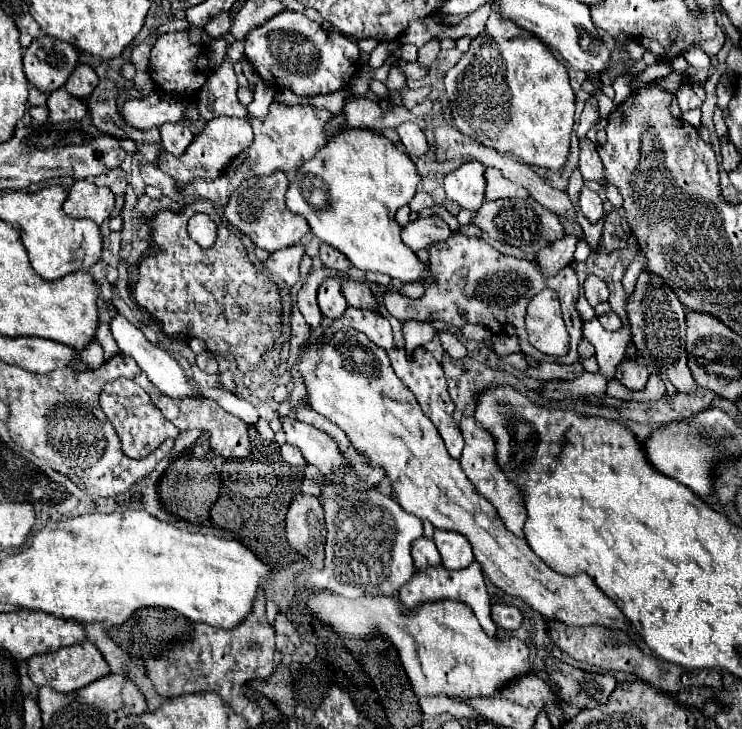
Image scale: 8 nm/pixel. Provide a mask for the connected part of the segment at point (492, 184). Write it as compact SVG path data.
M495 168L485 170L485 200L499 200L499 198L527 198L529 194L525 188L511 184L511 180L503 180Z

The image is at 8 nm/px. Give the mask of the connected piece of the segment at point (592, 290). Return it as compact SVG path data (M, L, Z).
M593 274L587 276L583 288L585 288L585 298L587 298L587 302L589 302L591 306L597 306L597 304L601 304L601 302L605 302L605 300L609 298L609 288L607 288L607 284L605 284L601 278L593 276Z

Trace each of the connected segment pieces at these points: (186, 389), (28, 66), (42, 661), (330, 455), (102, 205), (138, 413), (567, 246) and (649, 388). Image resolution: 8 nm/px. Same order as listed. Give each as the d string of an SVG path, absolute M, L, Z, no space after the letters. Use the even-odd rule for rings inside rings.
M115 316L113 322L111 322L111 332L113 332L113 336L115 336L121 352L127 354L127 356L131 356L131 358L135 358L135 362L139 364L139 368L149 376L149 380L151 380L165 396L171 396L171 398L199 398L199 396L201 396L199 390L195 390L195 388L189 386L187 376L185 376L181 364L179 364L169 352L165 352L165 350L161 350L159 346L151 344L151 342L145 338L145 334L143 334L139 328L135 328L127 318Z
M41 36L27 48L23 68L29 84L45 94L51 94L65 84L69 74L75 70L77 60L79 50L73 44L51 36Z
M83 640L83 642L73 644L73 646L65 646L57 652L51 652L51 654L33 656L27 660L27 664L29 664L29 678L37 686L51 686L51 688L61 690L61 692L79 690L79 688L83 688L83 686L87 686L87 684L91 684L91 682L95 682L111 672L103 654L89 640Z
M283 418L283 432L287 436L287 442L297 446L305 460L321 470L321 474L333 474L337 470L349 470L351 464L341 454L335 440L331 440L325 432L297 422Z
M79 180L69 190L69 198L63 204L63 210L73 218L91 218L97 224L103 224L111 216L115 196L109 188L99 188L93 182Z
M117 378L115 382L109 382L101 390L101 408L107 420L113 424L117 436L121 438L123 452L129 458L141 460L147 454L151 454L157 446L161 446L163 440L179 436L179 430L169 420L165 420L161 410L151 402L149 394L141 386L137 386L133 380Z
M565 234L561 240L555 240L547 248L543 248L537 254L537 264L541 266L541 270L549 276L549 274L557 274L561 268L569 266L579 240L581 240L581 236L577 236L577 234Z
M651 374L645 390L641 390L641 392L627 392L625 398L627 400L657 400L661 396L665 396L665 384L663 384L663 380L657 374Z

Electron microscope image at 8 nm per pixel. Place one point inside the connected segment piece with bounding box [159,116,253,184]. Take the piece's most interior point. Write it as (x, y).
(209, 154)

